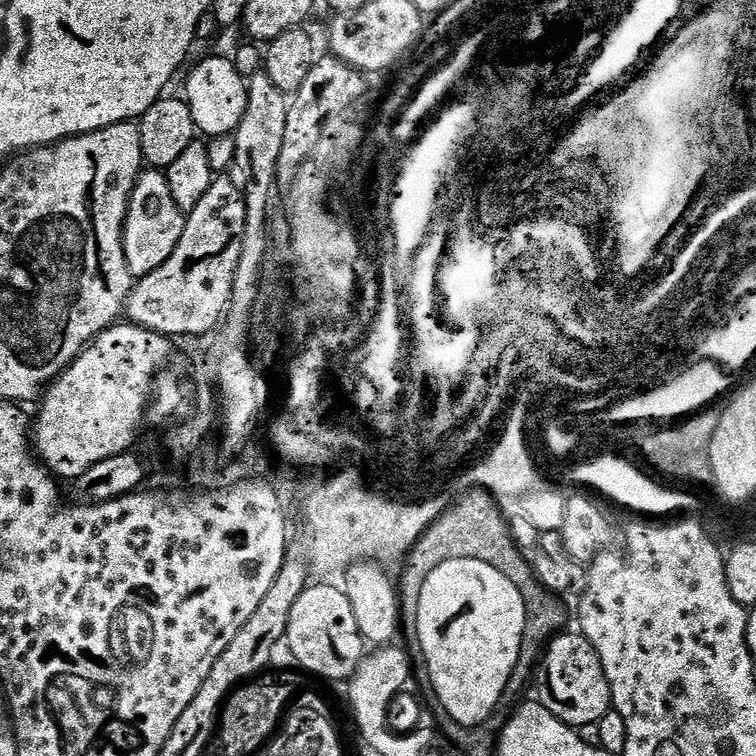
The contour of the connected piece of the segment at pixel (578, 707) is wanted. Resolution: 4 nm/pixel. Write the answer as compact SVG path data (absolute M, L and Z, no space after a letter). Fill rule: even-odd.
M561 634L549 643L542 656L542 663L538 668L538 684L540 680L539 703L544 705L546 710L550 710L564 724L571 724L578 729L587 724L599 724L600 719L612 708L612 695L610 686L606 682L606 674L602 670L602 662L594 650L592 643L582 634L568 636Z

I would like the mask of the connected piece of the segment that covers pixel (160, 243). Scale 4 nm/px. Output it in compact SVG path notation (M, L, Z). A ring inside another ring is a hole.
M160 170L141 171L124 219L126 266L134 278L148 276L158 270L158 266L162 266L166 258L174 254L174 246L178 246L178 238L182 238L185 219L185 213L174 202L174 194L170 194L167 175Z

